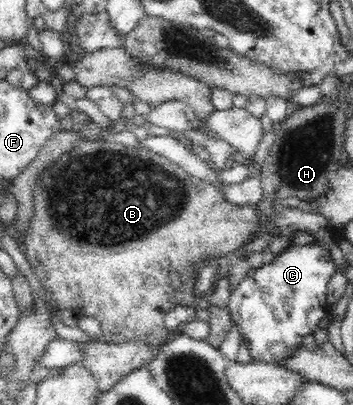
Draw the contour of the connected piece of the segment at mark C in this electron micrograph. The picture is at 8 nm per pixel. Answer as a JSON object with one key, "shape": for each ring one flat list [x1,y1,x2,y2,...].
{"shape":[[323,242,290,243,282,253,267,259,261,268,239,281,229,298,228,309,253,361,279,364,287,353,302,346,307,333,315,332,330,319,327,284,337,270]]}

